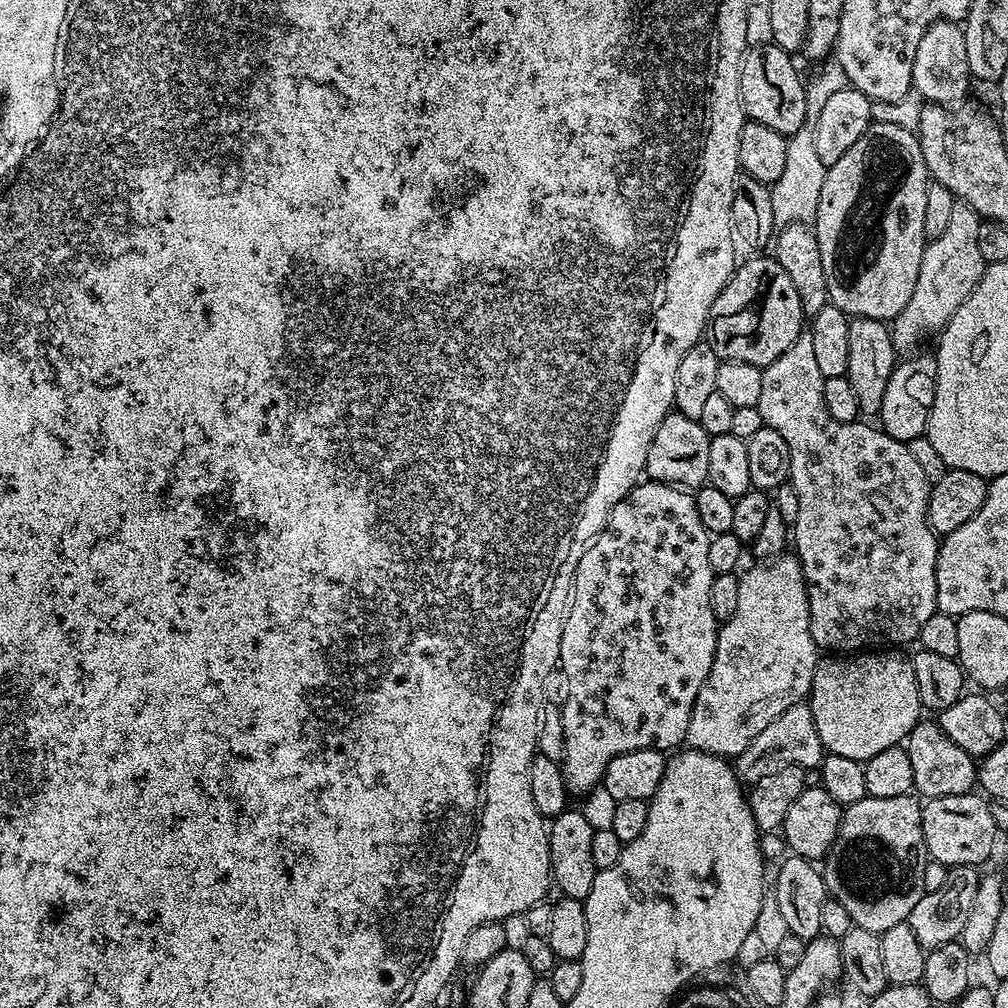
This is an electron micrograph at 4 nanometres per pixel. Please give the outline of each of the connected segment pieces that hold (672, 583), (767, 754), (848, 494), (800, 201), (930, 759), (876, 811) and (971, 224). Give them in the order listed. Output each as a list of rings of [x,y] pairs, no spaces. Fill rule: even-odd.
[[[641,482],[612,506],[608,515],[608,523],[601,528],[599,534],[589,543],[588,549],[576,567],[572,579],[572,594],[568,601],[568,612],[564,616],[562,626],[562,646],[560,647],[559,671],[564,671],[564,680],[568,683],[568,693],[562,699],[562,734],[564,735],[564,782],[573,797],[588,792],[604,779],[606,766],[618,754],[630,754],[630,750],[650,750],[656,748],[667,753],[668,748],[676,750],[685,743],[690,726],[690,714],[694,710],[694,702],[698,698],[698,690],[706,682],[710,674],[710,666],[716,653],[716,633],[718,621],[714,610],[710,610],[710,586],[713,578],[710,566],[710,534],[706,526],[702,526],[702,518],[698,518],[696,497],[691,491],[671,484]]]
[[[800,701],[783,712],[774,722],[758,734],[748,745],[748,749],[737,757],[734,767],[736,775],[746,784],[756,783],[774,767],[798,765],[805,770],[817,769],[824,759],[826,751],[816,728],[813,712],[809,703]]]
[[[805,330],[800,333],[799,338],[794,342],[794,346],[790,346],[790,350],[786,350],[786,354],[782,354],[777,360],[768,368],[762,371],[762,398],[758,398],[756,408],[762,414],[764,419],[764,426],[766,428],[773,428],[778,430],[778,434],[782,434],[782,439],[786,441],[786,446],[790,446],[790,483],[792,489],[798,494],[798,518],[794,525],[794,555],[799,560],[802,570],[804,571],[804,581],[808,584],[808,605],[810,606],[810,634],[814,638],[817,649],[827,650],[832,654],[856,654],[861,650],[876,650],[881,646],[896,646],[892,644],[908,644],[911,642],[919,641],[920,631],[922,626],[926,626],[926,621],[929,620],[936,611],[936,563],[938,562],[938,554],[940,553],[940,540],[938,539],[938,533],[932,529],[930,522],[928,521],[928,493],[930,491],[930,481],[928,475],[924,472],[922,466],[918,466],[917,460],[914,458],[914,454],[910,454],[907,443],[890,438],[890,434],[886,434],[884,429],[879,426],[873,426],[871,428],[868,424],[863,422],[857,422],[851,424],[850,422],[838,422],[834,418],[830,418],[830,410],[826,410],[826,402],[822,398],[822,386],[824,385],[825,376],[822,374],[822,370],[818,370],[818,362],[814,359],[814,338],[811,331]]]
[[[809,110],[802,126],[794,135],[788,137],[786,146],[786,166],[782,169],[782,178],[771,185],[772,209],[777,226],[785,224],[808,224],[815,221],[818,210],[818,198],[822,198],[822,182],[828,169],[818,158],[818,146],[814,146],[814,138],[818,134],[818,111]]]
[[[919,719],[907,734],[906,747],[910,754],[910,766],[914,766],[912,787],[921,797],[933,800],[966,796],[977,787],[977,761],[970,754],[966,754],[962,746],[958,746],[953,739],[947,737],[935,719]]]
[[[912,794],[898,798],[867,795],[862,802],[854,802],[843,809],[836,841],[823,861],[822,871],[829,897],[846,906],[855,927],[877,934],[890,930],[890,926],[905,923],[914,906],[924,897],[923,874],[930,857],[922,834],[923,813],[921,801]]]
[[[957,202],[954,210],[950,210],[946,230],[942,230],[938,238],[925,243],[922,266],[918,266],[918,282],[914,282],[914,294],[910,294],[910,302],[906,302],[906,306],[902,306],[899,314],[890,321],[894,350],[898,354],[912,354],[920,340],[943,332],[950,318],[954,318],[958,306],[962,306],[978,286],[986,267],[978,247],[981,223],[982,217],[974,209]]]

